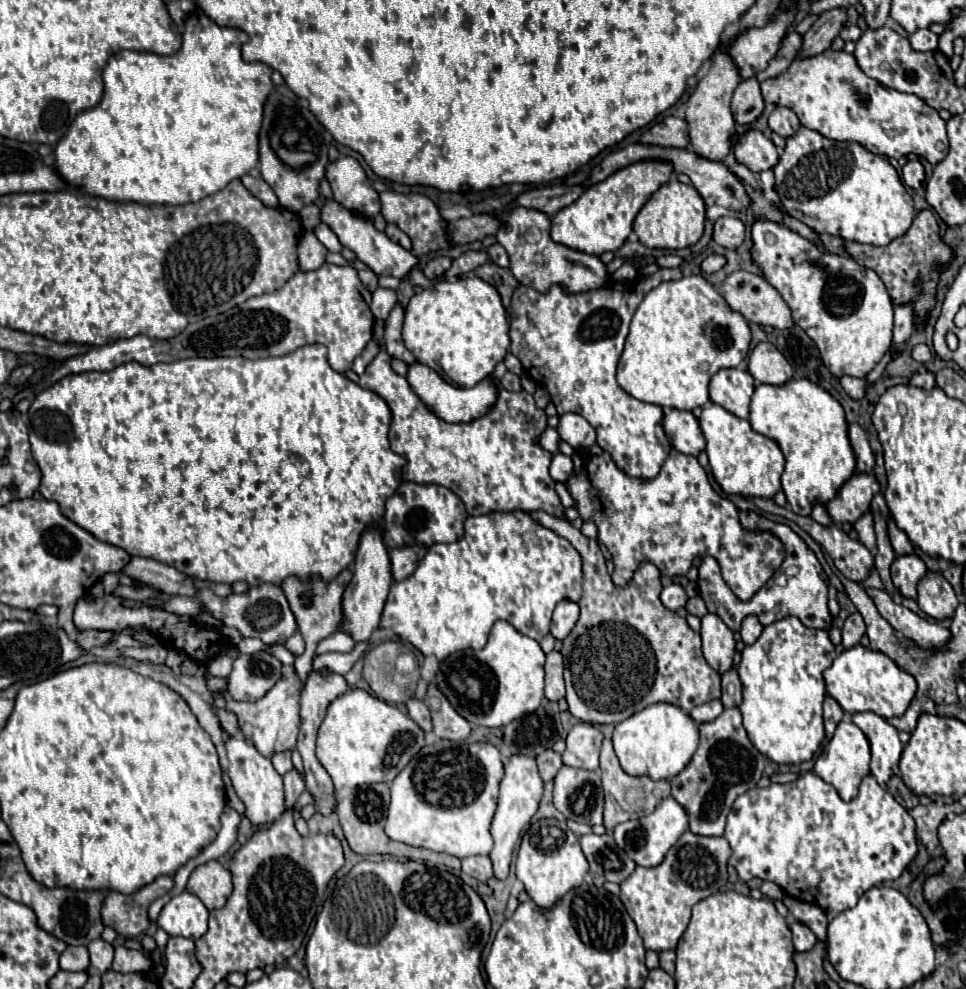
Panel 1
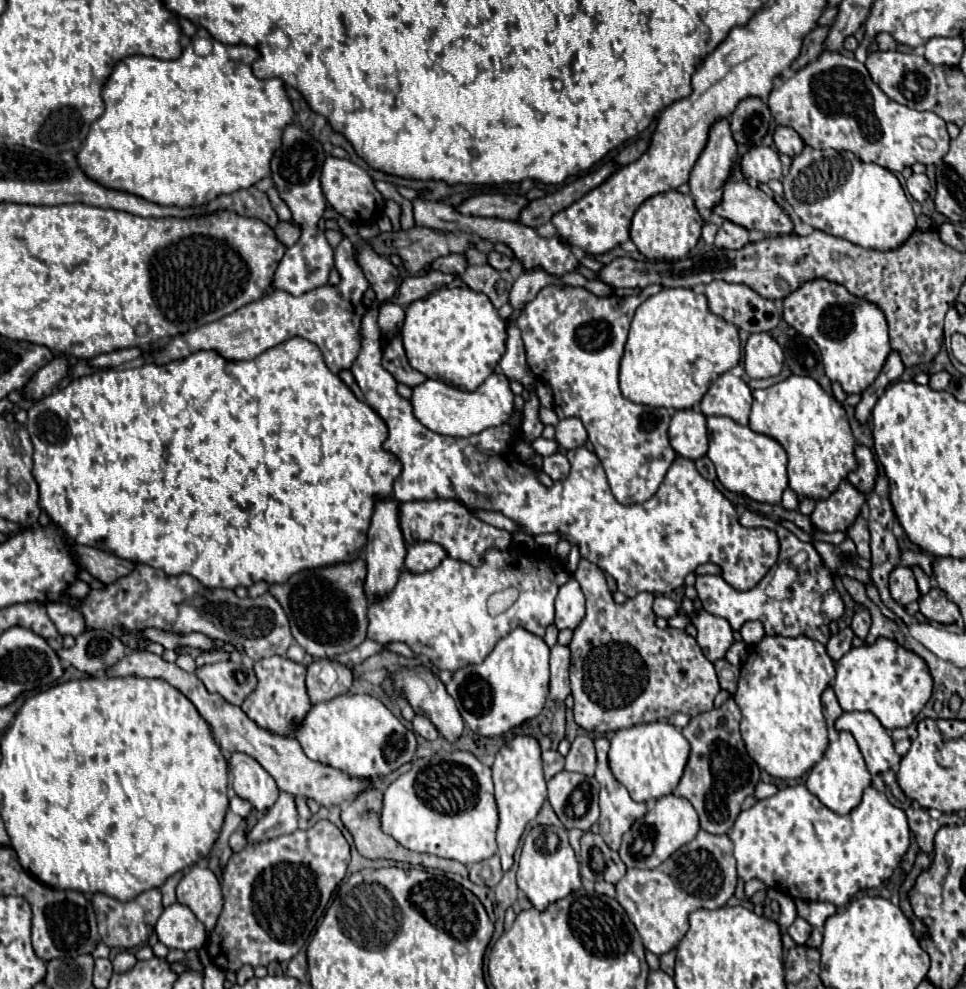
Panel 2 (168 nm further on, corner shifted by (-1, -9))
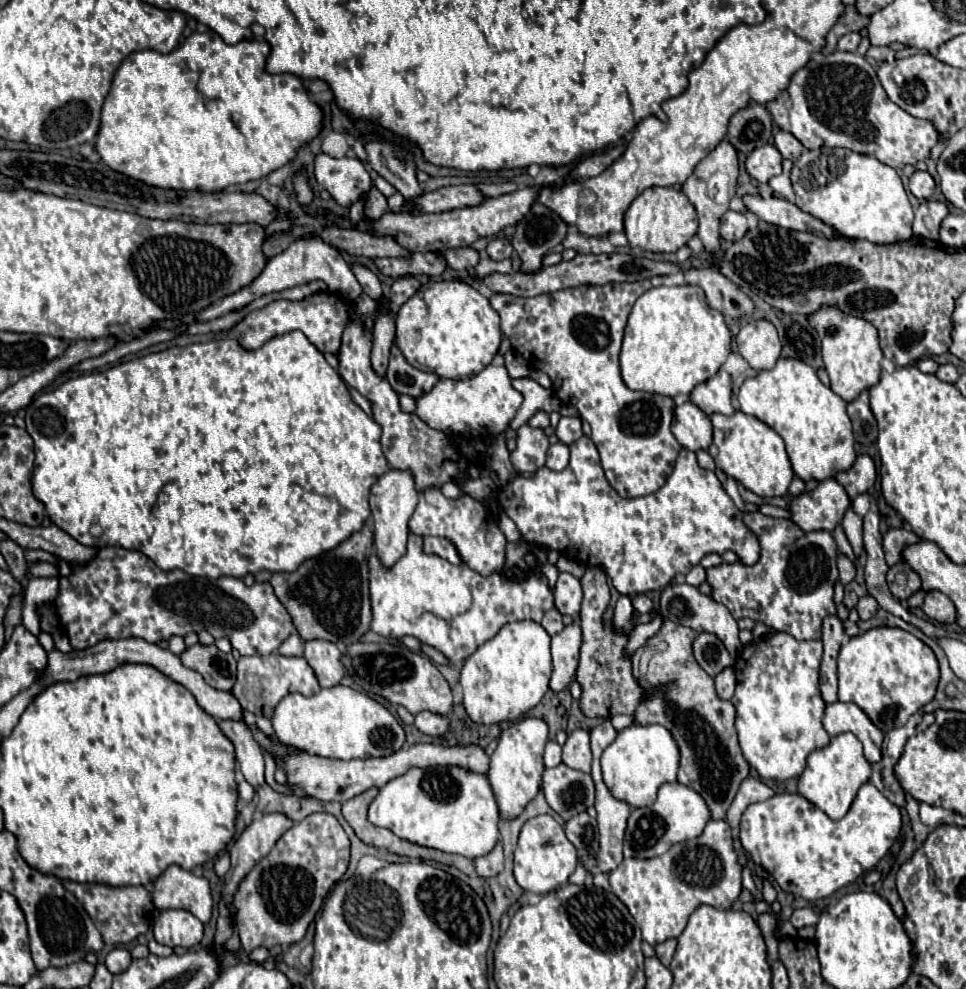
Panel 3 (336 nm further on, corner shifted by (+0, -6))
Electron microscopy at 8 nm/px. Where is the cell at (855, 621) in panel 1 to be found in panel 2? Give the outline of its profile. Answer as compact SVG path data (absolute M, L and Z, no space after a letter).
M860 609L860 611L856 611L856 615L854 615L854 619L852 619L852 629L854 629L854 633L856 633L860 639L866 639L868 629L870 629L870 623L872 623L870 613L868 613L866 609Z

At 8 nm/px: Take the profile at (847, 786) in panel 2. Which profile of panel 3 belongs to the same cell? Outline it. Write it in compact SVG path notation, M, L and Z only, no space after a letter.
M845 732L831 738L829 746L813 750L807 756L807 768L799 776L799 794L803 794L809 802L821 808L831 820L839 820L847 814L859 788L869 780L869 776L871 764L863 756L861 742L851 732Z

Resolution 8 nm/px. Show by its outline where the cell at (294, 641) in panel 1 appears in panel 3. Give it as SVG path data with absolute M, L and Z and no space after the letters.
M293 634L289 636L289 640L285 640L285 644L281 644L279 652L283 656L303 656L303 640L297 634Z

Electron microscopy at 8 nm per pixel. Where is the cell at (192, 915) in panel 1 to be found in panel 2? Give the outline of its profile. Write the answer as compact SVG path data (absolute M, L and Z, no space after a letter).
M180 903L166 907L156 923L156 935L168 949L200 949L206 941L206 929L196 915Z

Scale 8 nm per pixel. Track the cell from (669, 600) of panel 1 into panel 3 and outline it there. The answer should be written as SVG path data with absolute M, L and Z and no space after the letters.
M637 594L631 598L633 600L633 608L639 612L639 614L645 614L645 612L651 612L653 610L653 600L645 594Z

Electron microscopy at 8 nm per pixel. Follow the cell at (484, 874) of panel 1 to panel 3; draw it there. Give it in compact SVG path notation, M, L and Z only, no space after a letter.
M497 844L487 856L475 858L475 870L481 878L491 878L497 876L503 868L503 848L501 844Z

